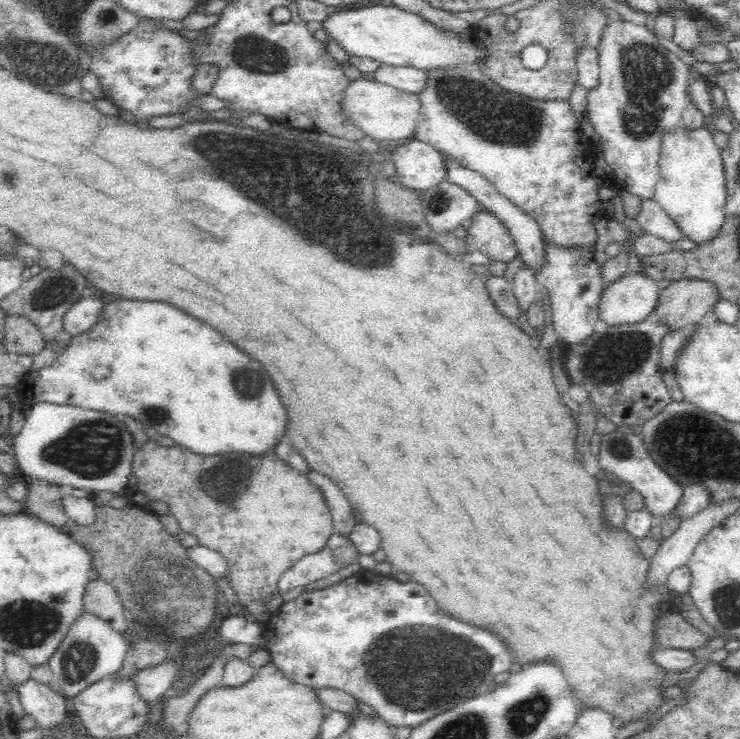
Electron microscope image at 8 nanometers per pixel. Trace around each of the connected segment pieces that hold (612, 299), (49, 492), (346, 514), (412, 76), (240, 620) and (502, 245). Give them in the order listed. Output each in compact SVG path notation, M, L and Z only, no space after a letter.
M628 273L607 288L600 301L601 326L638 324L653 316L661 289L646 274Z
M29 484L27 496L22 501L24 512L52 526L61 527L68 519L61 504L63 490L53 484Z
M312 471L309 474L309 478L326 493L326 501L328 501L328 509L330 509L332 514L335 532L342 537L348 538L357 524L354 512L352 512L350 504L346 502L344 494L322 474Z
M384 65L371 77L400 91L415 94L422 94L429 83L428 71L413 66Z
M235 613L223 620L221 636L231 643L257 644L262 647L263 631L247 615Z
M481 209L472 218L472 224L464 233L468 251L479 250L492 262L507 265L517 255L516 245L508 229L489 211Z

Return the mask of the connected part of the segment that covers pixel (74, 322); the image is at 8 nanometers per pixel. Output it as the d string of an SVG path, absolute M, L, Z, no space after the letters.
M90 296L84 297L76 303L64 317L65 332L77 337L79 334L98 326L103 319L105 304L100 300L94 300Z

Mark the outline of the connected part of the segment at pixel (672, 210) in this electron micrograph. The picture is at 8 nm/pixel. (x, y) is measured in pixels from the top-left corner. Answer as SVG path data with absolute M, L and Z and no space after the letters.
M676 124L664 128L660 138L658 150L658 182L655 188L655 201L684 229L692 241L697 244L708 241L716 236L724 222L724 169L721 159L721 150L714 142L714 128L702 124L698 128L688 128L683 124Z

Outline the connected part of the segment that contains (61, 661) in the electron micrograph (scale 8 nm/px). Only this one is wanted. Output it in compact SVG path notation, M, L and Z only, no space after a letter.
M84 613L72 627L59 649L52 655L49 665L59 682L58 691L72 699L85 688L111 677L122 668L129 643L114 632L106 621Z

